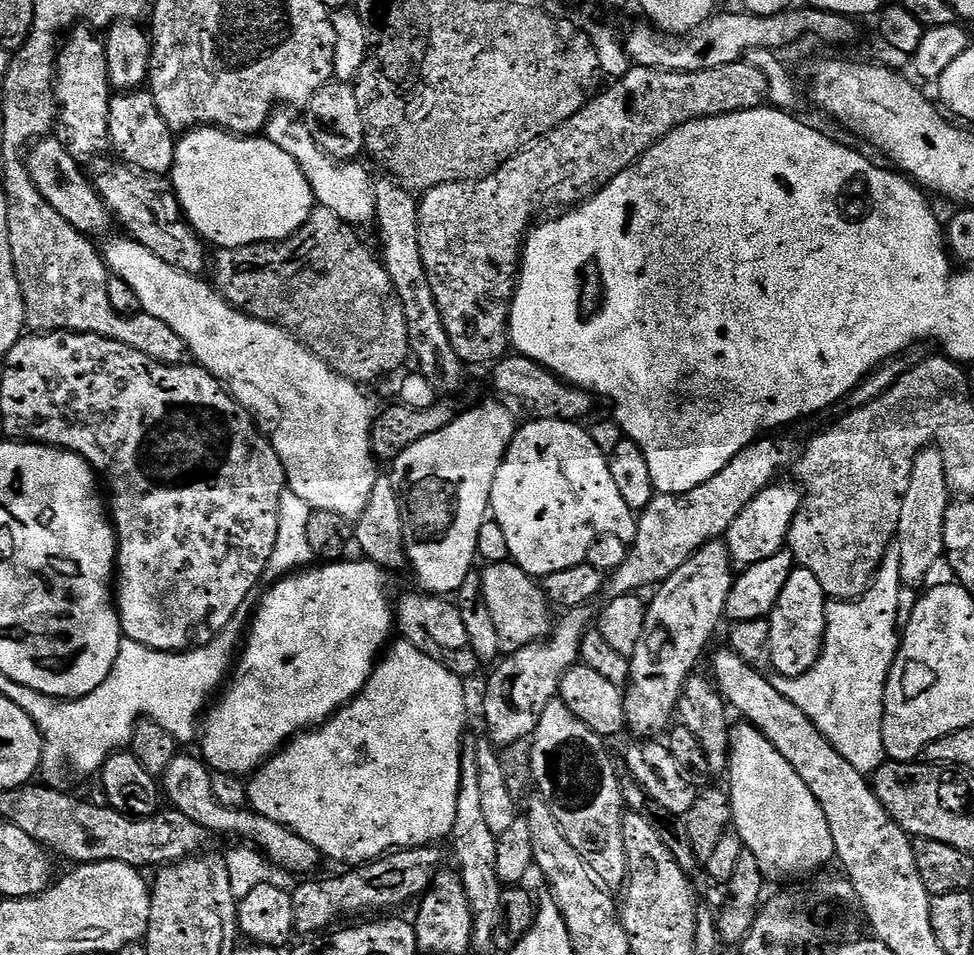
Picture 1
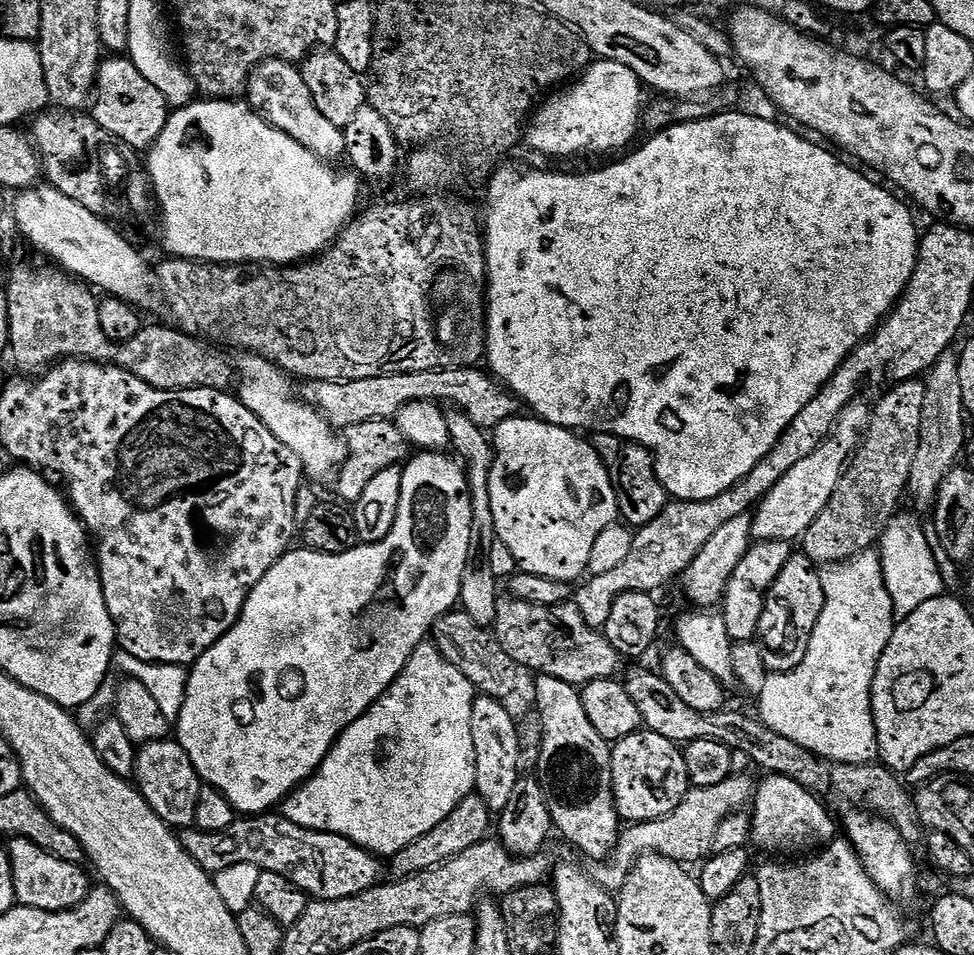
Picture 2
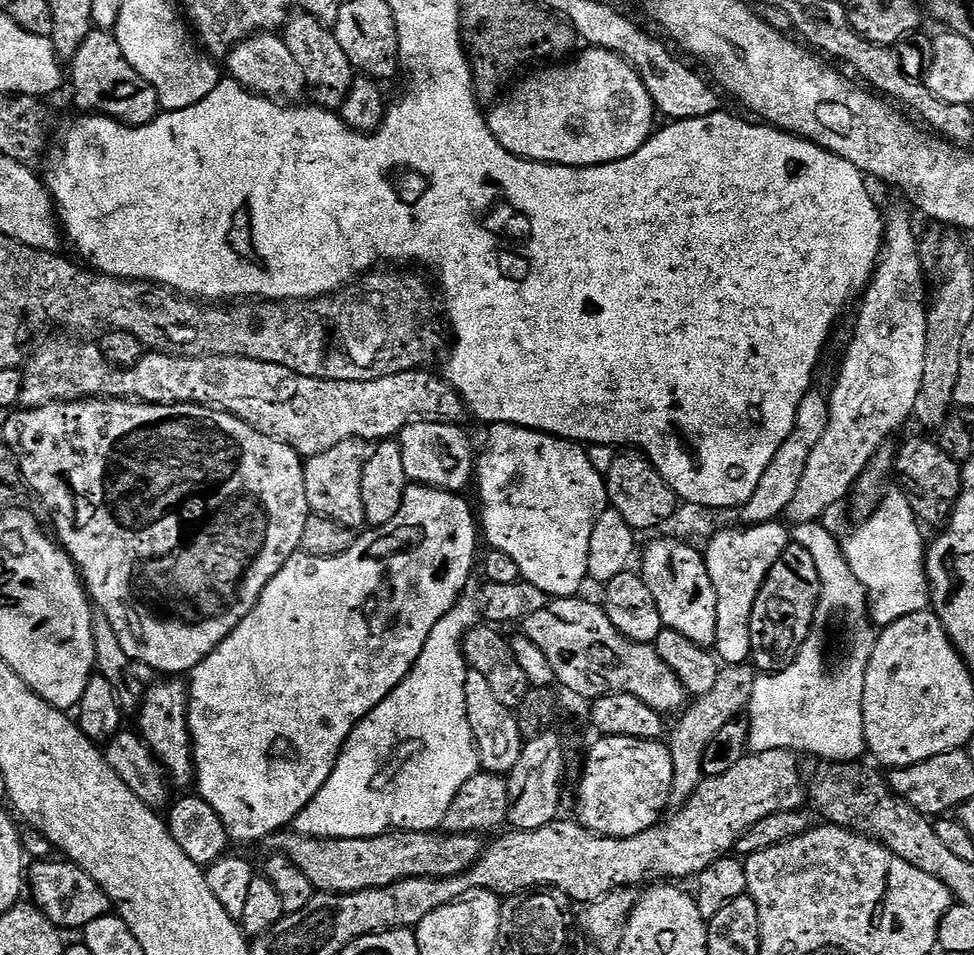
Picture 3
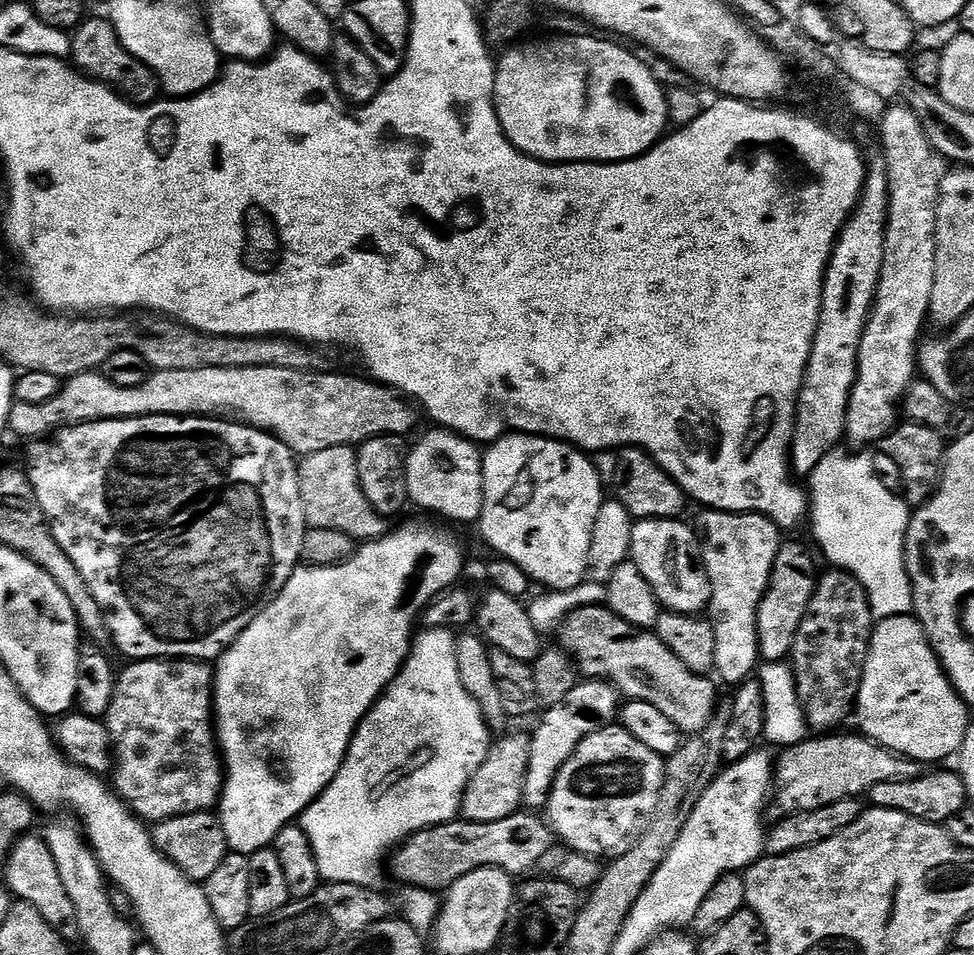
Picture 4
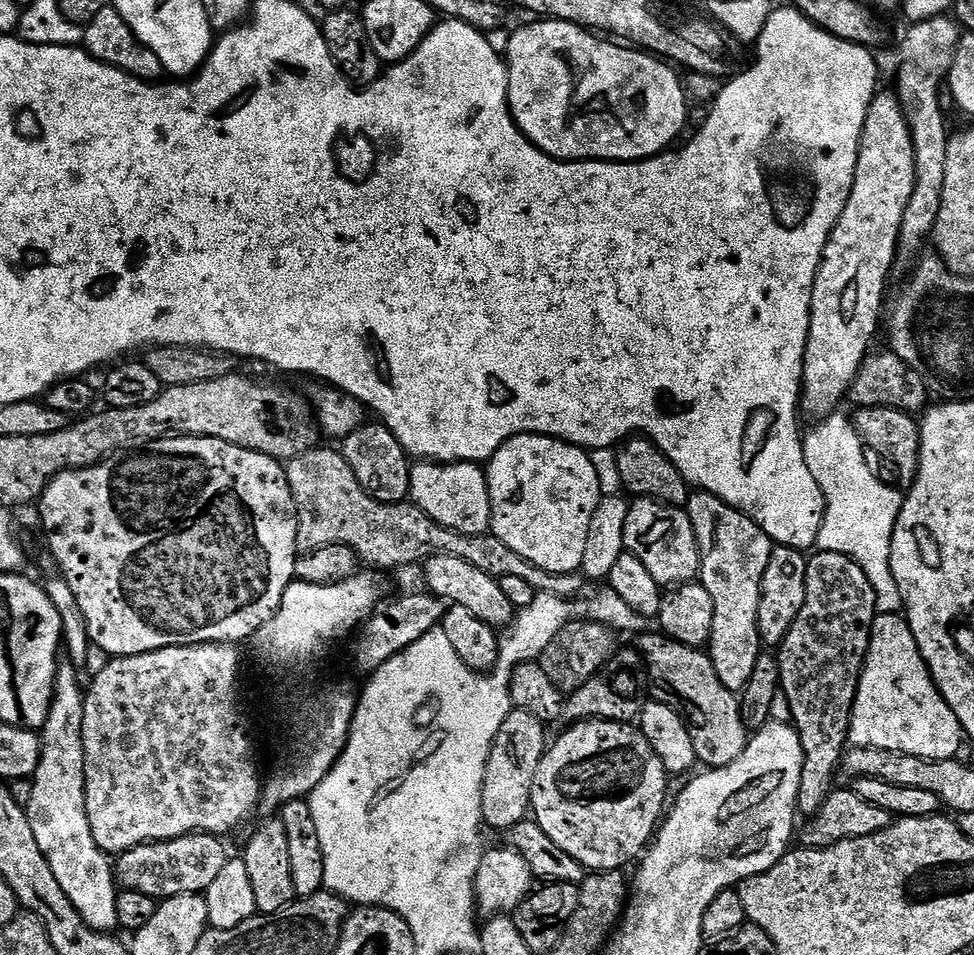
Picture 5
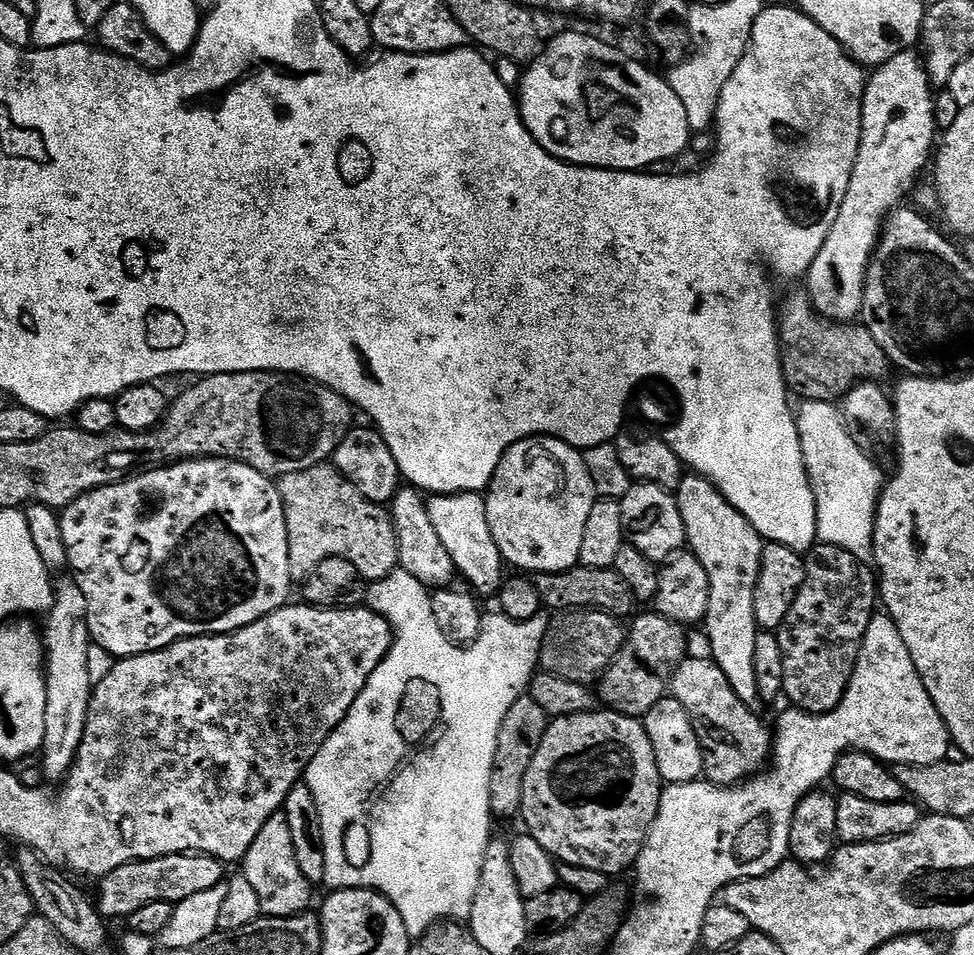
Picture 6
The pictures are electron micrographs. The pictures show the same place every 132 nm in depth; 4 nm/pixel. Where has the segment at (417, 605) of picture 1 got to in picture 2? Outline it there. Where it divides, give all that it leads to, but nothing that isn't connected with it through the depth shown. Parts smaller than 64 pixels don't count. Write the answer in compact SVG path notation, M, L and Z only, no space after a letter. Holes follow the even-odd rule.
M453 610L438 618L430 631L431 643L462 674L471 682L477 693L492 696L496 700L507 701L508 695L516 688L516 672L518 665L512 661L510 654L502 650L495 631L478 626L470 614L462 610Z

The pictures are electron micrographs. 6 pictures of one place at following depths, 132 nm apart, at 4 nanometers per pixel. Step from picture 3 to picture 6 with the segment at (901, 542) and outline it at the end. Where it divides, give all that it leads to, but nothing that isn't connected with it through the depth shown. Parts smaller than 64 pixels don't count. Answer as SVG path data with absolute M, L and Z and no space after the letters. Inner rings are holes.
M805 400L795 413L802 458L816 499L816 538L819 543L842 546L854 558L873 559L872 543L876 525L876 507L886 483L880 477L869 453L850 438L840 417L839 407L827 400Z

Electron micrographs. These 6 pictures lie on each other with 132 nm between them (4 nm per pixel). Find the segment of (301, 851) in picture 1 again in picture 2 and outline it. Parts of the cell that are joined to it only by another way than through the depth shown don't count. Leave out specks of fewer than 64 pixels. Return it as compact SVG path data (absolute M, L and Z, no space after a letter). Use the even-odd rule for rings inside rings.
M175 738L151 740L139 745L134 765L134 783L144 796L145 802L152 807L154 814L168 823L173 830L183 830L194 825L194 806L202 787L190 758L184 755L180 741Z

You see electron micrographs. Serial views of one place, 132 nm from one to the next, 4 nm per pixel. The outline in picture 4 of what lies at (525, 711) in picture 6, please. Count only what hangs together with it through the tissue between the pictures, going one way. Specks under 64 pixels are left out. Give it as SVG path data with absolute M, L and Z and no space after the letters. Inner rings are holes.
M504 734L500 740L491 745L478 770L470 778L470 782L464 791L464 797L460 803L460 816L470 822L485 824L486 822L498 822L501 818L510 818L510 814L521 811L524 802L524 779L526 778L526 766L530 762L530 739L525 736L508 736Z

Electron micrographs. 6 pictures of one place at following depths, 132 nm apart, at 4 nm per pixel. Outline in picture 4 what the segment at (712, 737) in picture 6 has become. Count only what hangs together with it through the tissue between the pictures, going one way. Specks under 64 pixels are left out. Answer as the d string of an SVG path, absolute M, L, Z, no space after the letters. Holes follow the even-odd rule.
M595 604L571 612L561 622L558 629L559 636L559 647L572 657L572 663L576 665L581 677L613 684L621 697L628 700L650 702L650 706L662 710L662 714L666 714L666 718L670 718L670 722L674 722L674 726L678 726L681 733L695 734L712 723L718 705L716 705L716 688L711 684L711 679L686 670L685 664L671 652L670 646L666 646L666 642L656 637L655 631L630 626L630 622L615 616L606 606Z

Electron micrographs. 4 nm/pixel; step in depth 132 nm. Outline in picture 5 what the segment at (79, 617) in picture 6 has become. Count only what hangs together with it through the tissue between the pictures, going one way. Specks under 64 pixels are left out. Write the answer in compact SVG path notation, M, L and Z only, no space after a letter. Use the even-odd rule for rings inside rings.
M64 662L56 670L56 691L52 695L52 706L42 729L42 749L35 776L31 777L34 794L26 806L30 827L42 854L58 878L58 886L66 898L74 902L74 910L82 914L86 926L99 932L115 933L118 922L118 885L113 861L109 853L103 852L94 842L90 830L90 818L86 814L84 793L84 742L82 720L84 718L85 685L80 685L77 665Z

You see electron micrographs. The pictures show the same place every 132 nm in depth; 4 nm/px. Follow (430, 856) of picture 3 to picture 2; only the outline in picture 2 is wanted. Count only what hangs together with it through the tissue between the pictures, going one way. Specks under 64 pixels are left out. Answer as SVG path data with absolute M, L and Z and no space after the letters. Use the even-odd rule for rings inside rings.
M261 814L259 816L245 816L237 818L228 828L227 832L204 832L201 828L185 828L179 833L180 844L186 854L202 870L215 874L226 870L230 866L258 866L261 872L282 874L286 882L294 882L298 890L302 890L312 900L341 900L362 894L366 890L381 883L380 876L381 857L375 852L366 849L342 838L338 834L330 834L322 830L310 830L306 826L298 826L287 820L282 814Z

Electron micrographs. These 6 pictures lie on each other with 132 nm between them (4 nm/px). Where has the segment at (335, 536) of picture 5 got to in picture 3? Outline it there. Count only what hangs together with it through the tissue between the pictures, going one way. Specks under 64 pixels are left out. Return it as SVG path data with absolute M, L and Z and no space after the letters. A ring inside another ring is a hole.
M354 439L338 442L338 446L330 446L330 450L322 450L322 454L304 460L306 502L315 515L325 516L353 530L365 527L360 471L364 469L369 451L369 441Z

